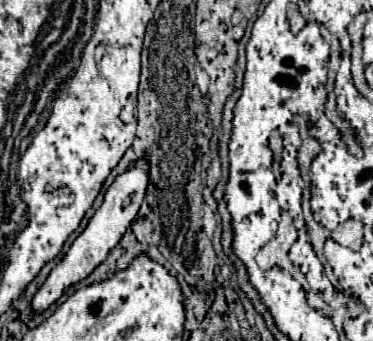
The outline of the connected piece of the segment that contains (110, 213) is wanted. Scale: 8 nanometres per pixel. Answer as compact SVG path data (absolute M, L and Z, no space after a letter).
M138 159L138 161L132 163L132 167L128 171L116 175L116 179L112 181L112 185L108 187L108 191L104 195L102 207L92 215L92 219L86 225L86 229L72 243L72 247L68 249L68 253L64 255L64 259L52 269L50 277L46 279L46 283L34 295L34 301L32 301L34 313L40 313L46 307L50 307L64 293L66 287L70 287L70 285L82 281L84 277L88 277L106 259L108 251L122 239L124 231L128 229L128 225L136 217L136 213L138 213L138 209L140 209L140 205L144 201L144 193L146 193L146 187L148 187L148 179L150 179L148 159Z

